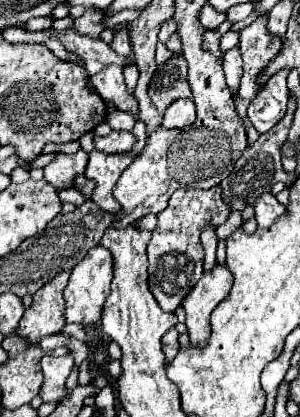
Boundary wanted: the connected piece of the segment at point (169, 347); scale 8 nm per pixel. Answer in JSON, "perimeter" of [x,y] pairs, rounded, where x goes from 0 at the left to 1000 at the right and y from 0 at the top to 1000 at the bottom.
{"perimeter":[[[573,787],[573,791],[560,791],[560,796],[547,801],[547,811],[540,811],[540,835],[547,835],[553,863],[560,863],[560,868],[573,868],[580,849],[593,849],[593,839],[600,839],[600,830],[593,830],[593,796],[587,796],[587,787]]]}

